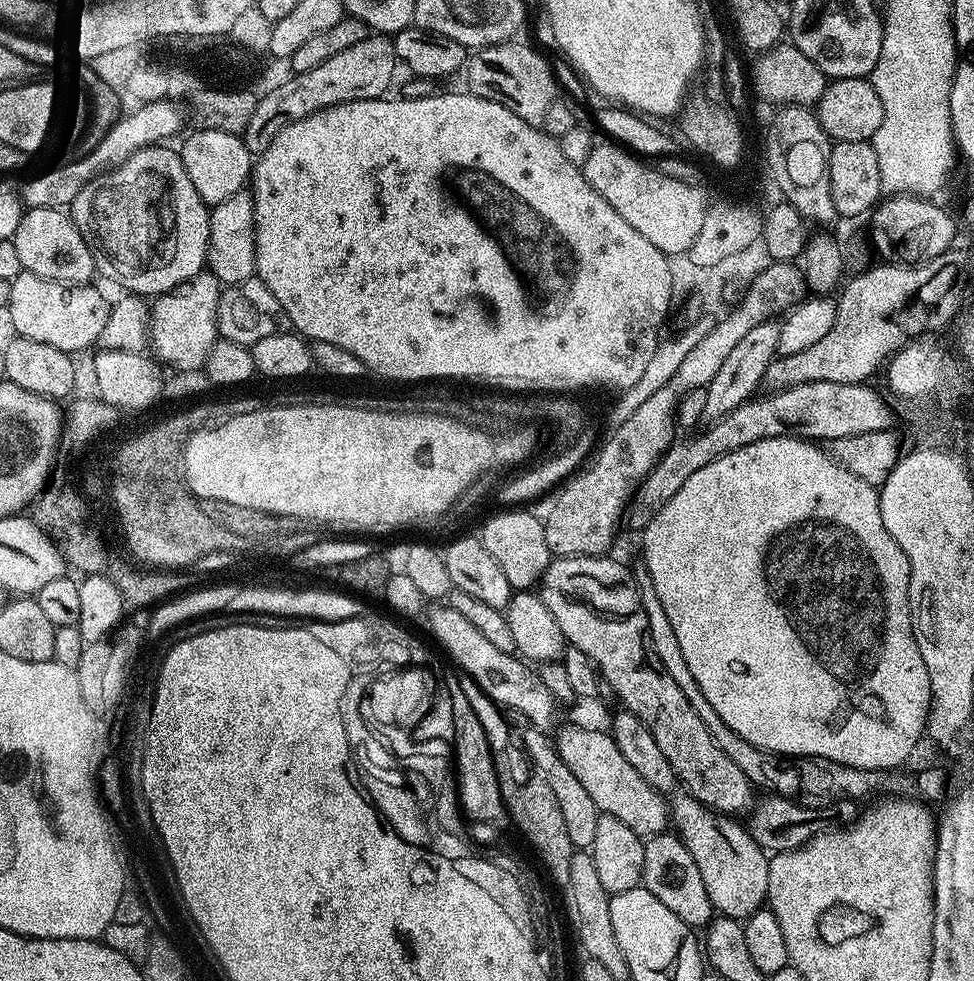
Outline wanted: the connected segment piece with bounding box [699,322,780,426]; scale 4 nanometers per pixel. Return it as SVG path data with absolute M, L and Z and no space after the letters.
M765 322L754 326L754 330L750 330L750 334L746 334L746 338L742 338L742 342L738 342L734 350L730 350L726 362L722 362L722 370L718 370L718 374L714 374L712 381L707 384L705 405L699 423L704 426L717 424L741 404L747 403L753 397L752 391L761 387L767 367L778 356L779 347L779 323Z

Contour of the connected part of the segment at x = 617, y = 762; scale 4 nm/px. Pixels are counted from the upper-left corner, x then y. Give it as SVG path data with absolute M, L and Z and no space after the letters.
M564 724L554 732L554 743L562 762L566 762L590 798L594 798L601 814L618 818L618 822L630 826L630 830L641 838L663 833L669 827L670 808L665 797L650 787L630 762L626 762L622 750L618 750L614 738L607 731L583 728L580 724Z

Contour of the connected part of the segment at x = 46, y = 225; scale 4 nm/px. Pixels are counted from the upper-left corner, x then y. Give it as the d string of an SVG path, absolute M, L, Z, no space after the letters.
M28 208L18 222L18 230L11 238L18 258L22 258L24 271L33 272L42 278L83 283L91 281L97 271L92 251L82 238L82 234L73 224L71 215L58 208Z

